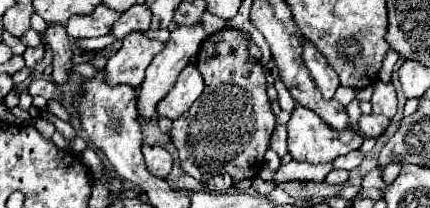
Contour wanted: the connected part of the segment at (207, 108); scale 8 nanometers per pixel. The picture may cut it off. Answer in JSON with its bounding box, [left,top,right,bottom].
[170,28,276,184]

